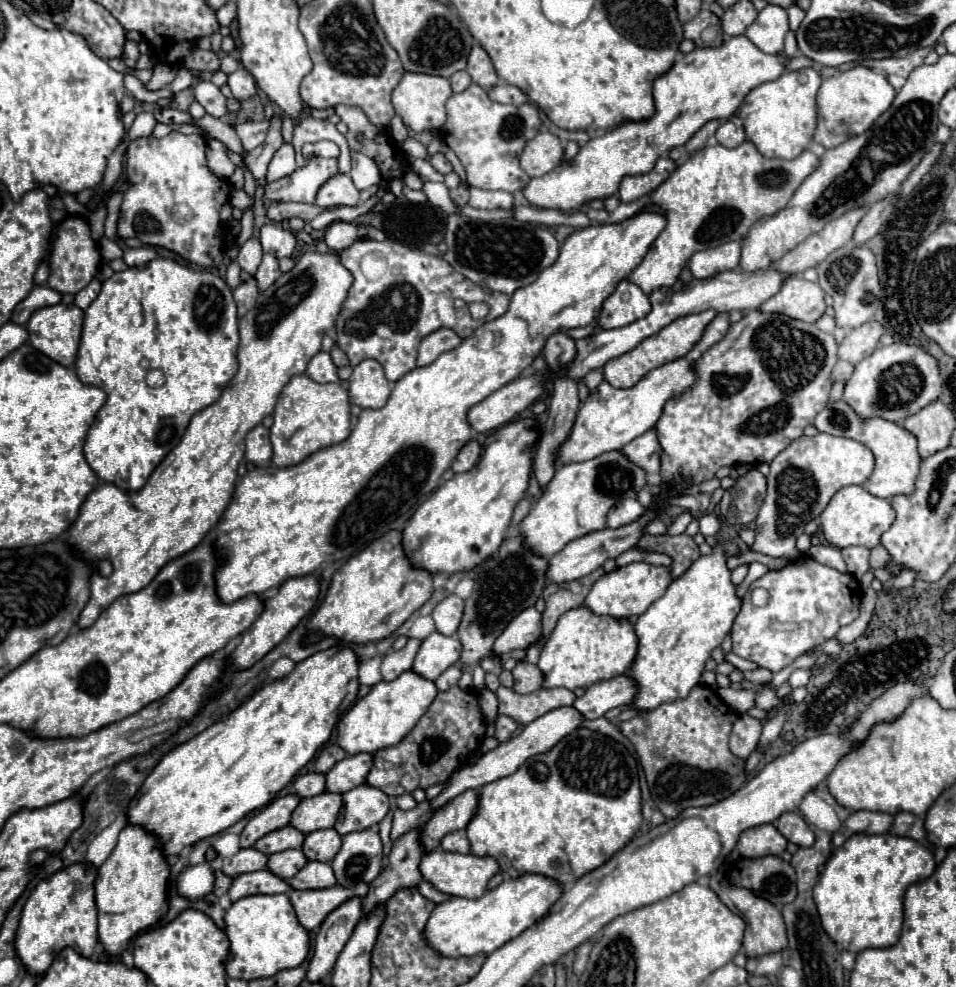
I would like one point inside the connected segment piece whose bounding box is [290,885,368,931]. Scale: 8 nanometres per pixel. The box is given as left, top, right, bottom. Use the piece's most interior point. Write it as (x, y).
(312, 906)

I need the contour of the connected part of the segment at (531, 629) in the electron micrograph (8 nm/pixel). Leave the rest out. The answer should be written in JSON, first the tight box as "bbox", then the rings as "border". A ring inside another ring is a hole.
{"bbox":[494,607,542,655],"border":[[[536,607],[524,609],[518,617],[514,617],[514,621],[510,621],[510,625],[506,625],[498,641],[494,641],[494,653],[504,655],[510,653],[512,649],[528,649],[538,641],[540,633],[542,613],[538,613]]]}

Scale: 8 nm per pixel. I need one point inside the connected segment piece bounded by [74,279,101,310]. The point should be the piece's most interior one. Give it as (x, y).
(84, 298)

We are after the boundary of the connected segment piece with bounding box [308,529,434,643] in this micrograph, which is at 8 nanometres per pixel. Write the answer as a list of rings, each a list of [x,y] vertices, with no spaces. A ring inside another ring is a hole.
[[[394,529],[378,541],[372,541],[362,553],[350,557],[334,573],[322,605],[310,617],[308,629],[318,629],[324,635],[350,643],[384,639],[430,599],[432,581],[434,577],[426,569],[410,569],[410,561],[406,561],[406,553],[398,545],[398,531]]]

